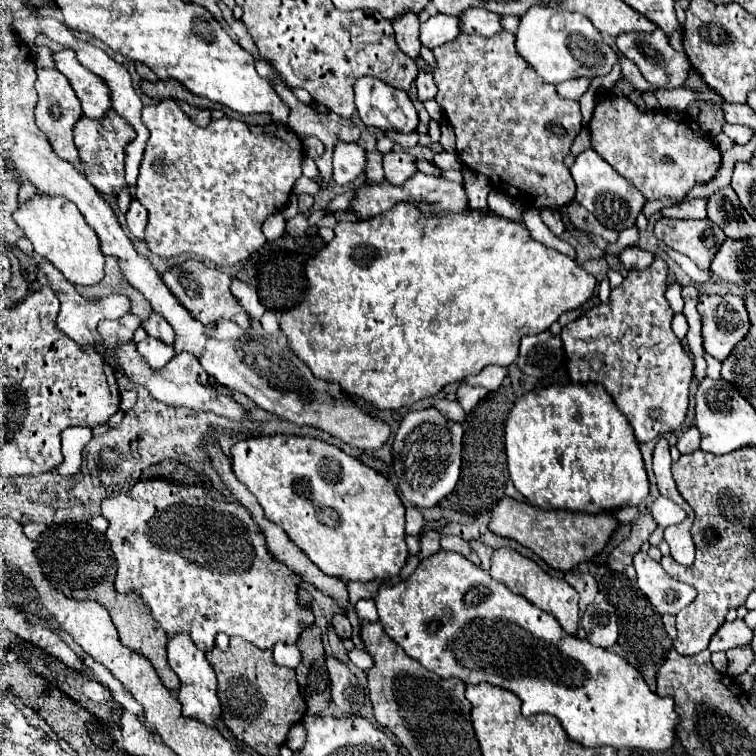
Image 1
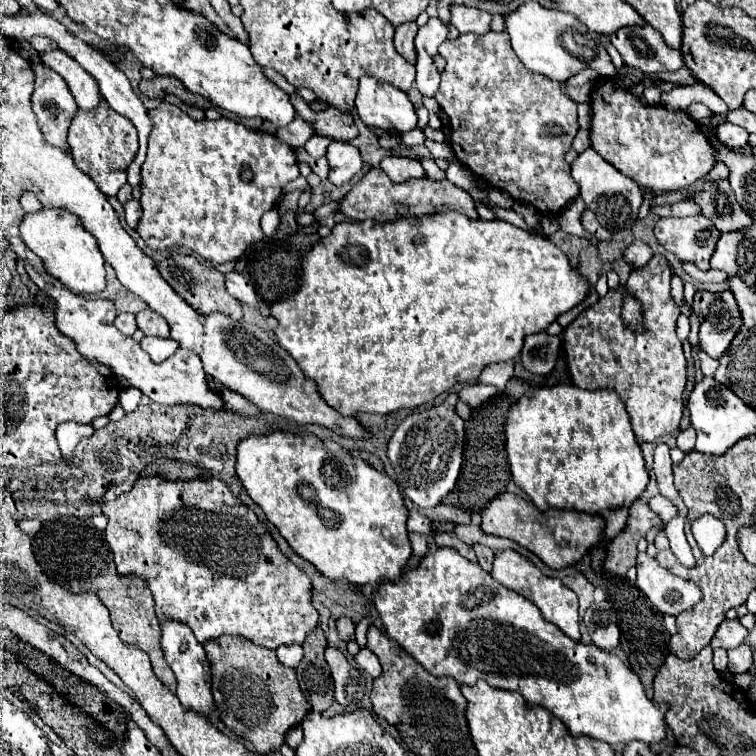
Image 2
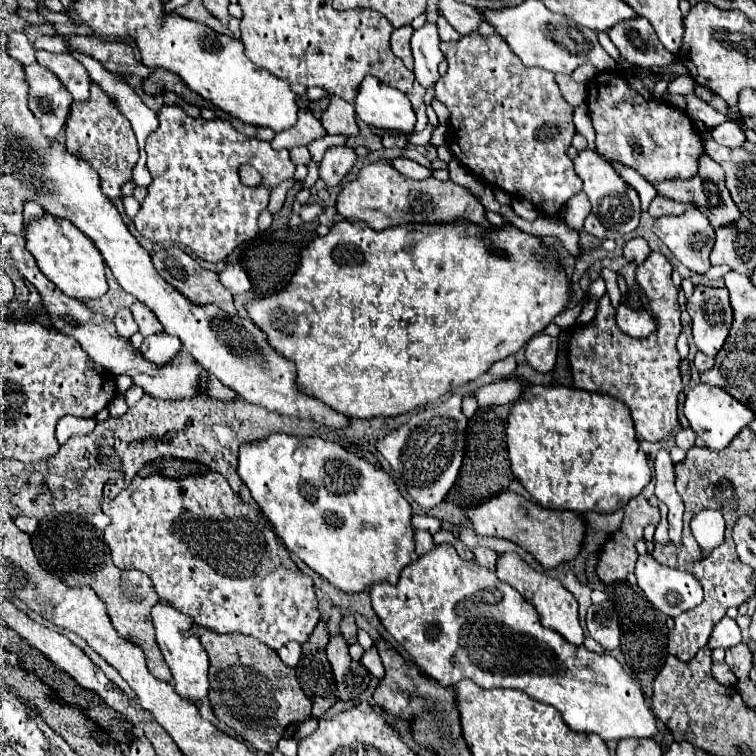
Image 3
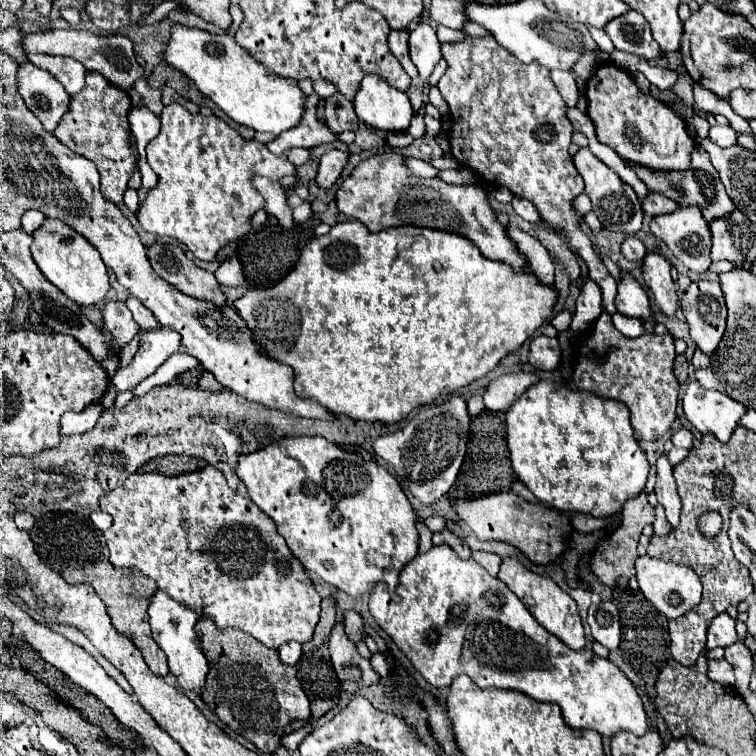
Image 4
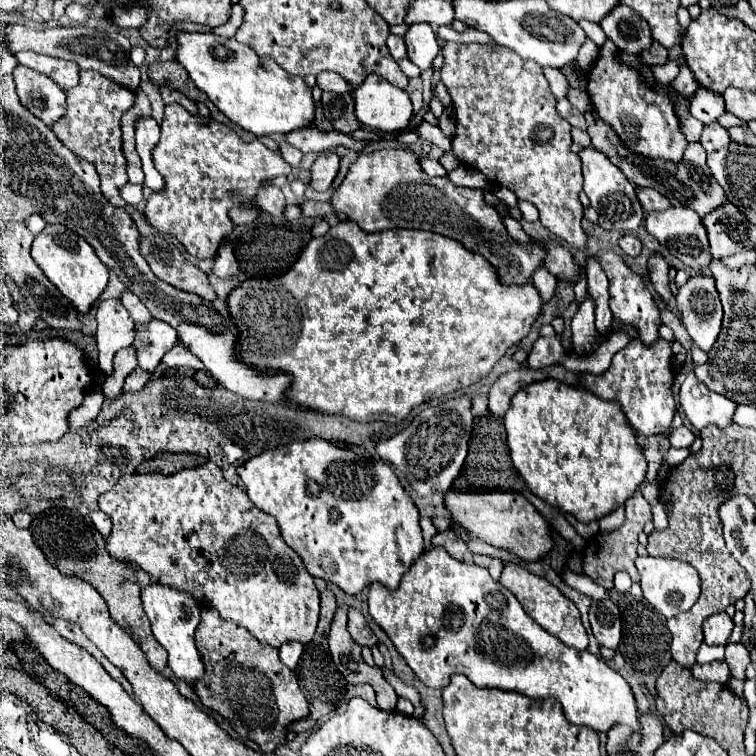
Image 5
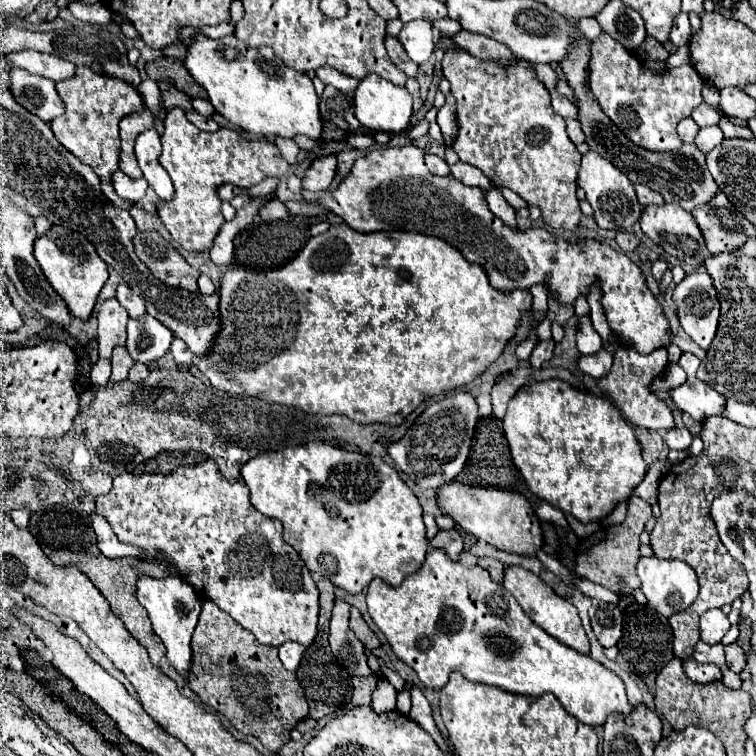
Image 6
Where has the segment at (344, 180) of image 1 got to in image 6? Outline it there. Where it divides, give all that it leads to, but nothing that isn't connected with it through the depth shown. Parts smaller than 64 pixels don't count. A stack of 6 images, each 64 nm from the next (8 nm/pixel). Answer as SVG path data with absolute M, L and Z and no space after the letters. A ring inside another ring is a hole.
M322 156L312 162L312 166L306 170L302 178L302 190L308 192L324 192L330 182L336 176L336 158L334 156Z

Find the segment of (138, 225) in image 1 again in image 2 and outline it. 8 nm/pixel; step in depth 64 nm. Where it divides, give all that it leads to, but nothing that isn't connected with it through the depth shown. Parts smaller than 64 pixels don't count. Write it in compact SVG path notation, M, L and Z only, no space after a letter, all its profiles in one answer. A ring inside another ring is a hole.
M134 198L128 200L128 202L124 204L124 212L126 212L126 222L128 222L128 226L136 228L136 224L138 224L138 220L140 220L140 212L142 212L140 202L134 200Z

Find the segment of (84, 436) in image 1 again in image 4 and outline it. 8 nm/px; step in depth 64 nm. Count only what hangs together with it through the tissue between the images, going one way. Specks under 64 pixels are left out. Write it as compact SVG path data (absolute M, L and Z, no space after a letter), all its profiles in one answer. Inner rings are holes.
M102 402L90 404L80 414L78 412L66 412L62 416L62 434L82 434L86 430L92 430L100 414L102 414Z

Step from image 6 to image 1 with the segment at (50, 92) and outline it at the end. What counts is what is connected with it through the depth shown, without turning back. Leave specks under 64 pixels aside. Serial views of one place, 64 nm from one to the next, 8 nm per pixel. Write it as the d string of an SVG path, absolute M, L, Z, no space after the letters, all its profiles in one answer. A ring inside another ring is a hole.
M36 68L36 74L38 74L38 80L36 80L36 92L38 92L36 124L46 134L48 142L52 144L56 154L60 154L64 160L68 160L76 168L80 168L80 158L78 158L76 146L72 142L72 128L74 128L76 120L82 116L80 102L74 94L72 86L68 84L68 78L64 74L60 74L56 68Z

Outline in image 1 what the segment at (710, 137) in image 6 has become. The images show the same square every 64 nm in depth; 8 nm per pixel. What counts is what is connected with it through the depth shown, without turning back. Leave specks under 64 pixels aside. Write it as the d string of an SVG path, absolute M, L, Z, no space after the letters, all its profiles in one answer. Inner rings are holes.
M724 124L722 132L736 144L746 144L754 136L754 132L750 128L744 128L742 124L738 124L738 126L736 124Z

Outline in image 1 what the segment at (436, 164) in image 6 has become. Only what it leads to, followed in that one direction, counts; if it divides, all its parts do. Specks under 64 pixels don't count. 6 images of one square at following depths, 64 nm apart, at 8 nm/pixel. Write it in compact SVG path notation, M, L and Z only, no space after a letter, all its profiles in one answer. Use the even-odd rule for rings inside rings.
M392 150L384 154L384 176L390 184L404 184L410 176L418 172L416 168L416 156L404 150Z

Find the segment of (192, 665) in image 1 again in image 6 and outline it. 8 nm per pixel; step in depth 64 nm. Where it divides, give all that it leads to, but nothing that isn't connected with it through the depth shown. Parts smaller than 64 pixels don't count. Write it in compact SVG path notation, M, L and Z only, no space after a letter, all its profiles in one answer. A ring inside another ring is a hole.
M140 574L136 580L136 598L146 608L154 632L166 646L168 662L186 678L188 668L192 668L190 638L192 638L192 632L196 628L198 614L200 614L200 594L182 578L168 576L164 580L158 580L158 578Z

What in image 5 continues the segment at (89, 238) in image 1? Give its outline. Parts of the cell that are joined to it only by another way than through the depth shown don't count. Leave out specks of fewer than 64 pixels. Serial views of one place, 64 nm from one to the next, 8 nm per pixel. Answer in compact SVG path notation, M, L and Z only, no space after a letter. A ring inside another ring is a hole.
M48 224L32 242L32 258L46 274L46 278L72 302L80 314L88 314L92 304L108 284L108 268L96 256L94 248L76 232L60 224Z

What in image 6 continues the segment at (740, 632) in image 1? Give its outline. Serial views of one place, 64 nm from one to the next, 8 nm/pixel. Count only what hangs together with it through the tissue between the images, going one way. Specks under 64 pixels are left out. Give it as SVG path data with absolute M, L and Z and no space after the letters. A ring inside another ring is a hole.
M708 610L700 616L700 640L706 644L718 644L728 632L730 622L722 610Z

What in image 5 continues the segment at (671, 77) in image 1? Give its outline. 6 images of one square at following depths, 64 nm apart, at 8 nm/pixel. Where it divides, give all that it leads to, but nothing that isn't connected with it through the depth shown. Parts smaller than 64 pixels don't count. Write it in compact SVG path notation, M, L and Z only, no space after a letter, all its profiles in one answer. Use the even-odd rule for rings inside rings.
M624 4L612 8L600 20L600 26L606 32L606 36L618 44L622 52L638 54L640 50L646 50L652 44L652 36L646 20Z

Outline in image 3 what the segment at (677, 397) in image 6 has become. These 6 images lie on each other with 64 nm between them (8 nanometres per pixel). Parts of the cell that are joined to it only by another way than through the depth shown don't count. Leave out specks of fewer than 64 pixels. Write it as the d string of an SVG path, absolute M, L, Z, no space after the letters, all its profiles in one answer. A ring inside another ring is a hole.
M698 384L698 386L690 388L690 392L686 394L686 402L684 402L684 414L690 422L690 426L694 428L694 432L698 434L696 446L712 448L712 450L726 448L732 442L732 438L742 428L746 428L754 416L744 404L734 400L728 392L724 392L722 388L706 386L706 384Z

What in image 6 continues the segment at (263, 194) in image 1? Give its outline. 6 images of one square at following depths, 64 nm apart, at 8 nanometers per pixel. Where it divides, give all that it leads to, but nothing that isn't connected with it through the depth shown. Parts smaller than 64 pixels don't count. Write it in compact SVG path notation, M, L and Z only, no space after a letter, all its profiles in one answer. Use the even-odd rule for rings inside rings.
M180 108L166 112L160 164L170 174L176 196L168 204L162 202L158 206L158 214L172 238L188 252L210 250L220 226L224 224L224 216L220 212L222 202L216 196L216 188L220 184L230 182L242 190L248 190L268 176L280 178L288 172L288 162L282 158L274 142L250 142L230 128L220 128L218 132L202 132L188 122L184 110Z

